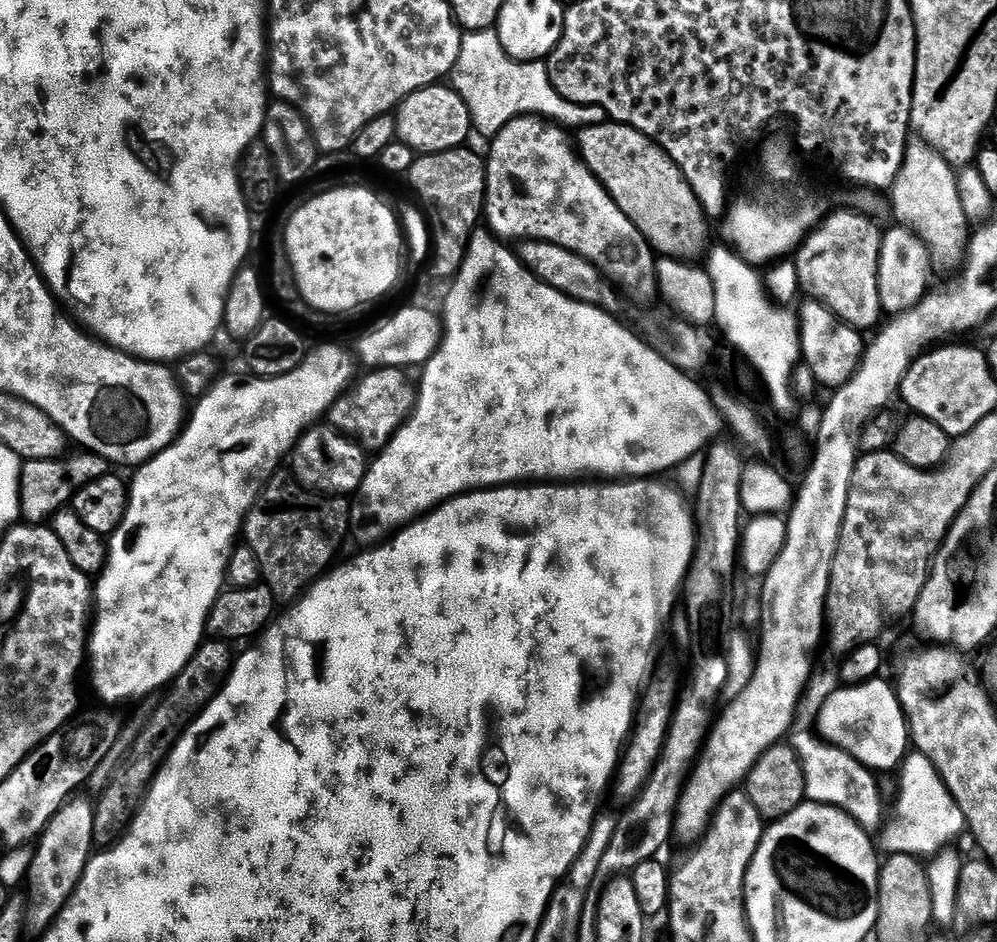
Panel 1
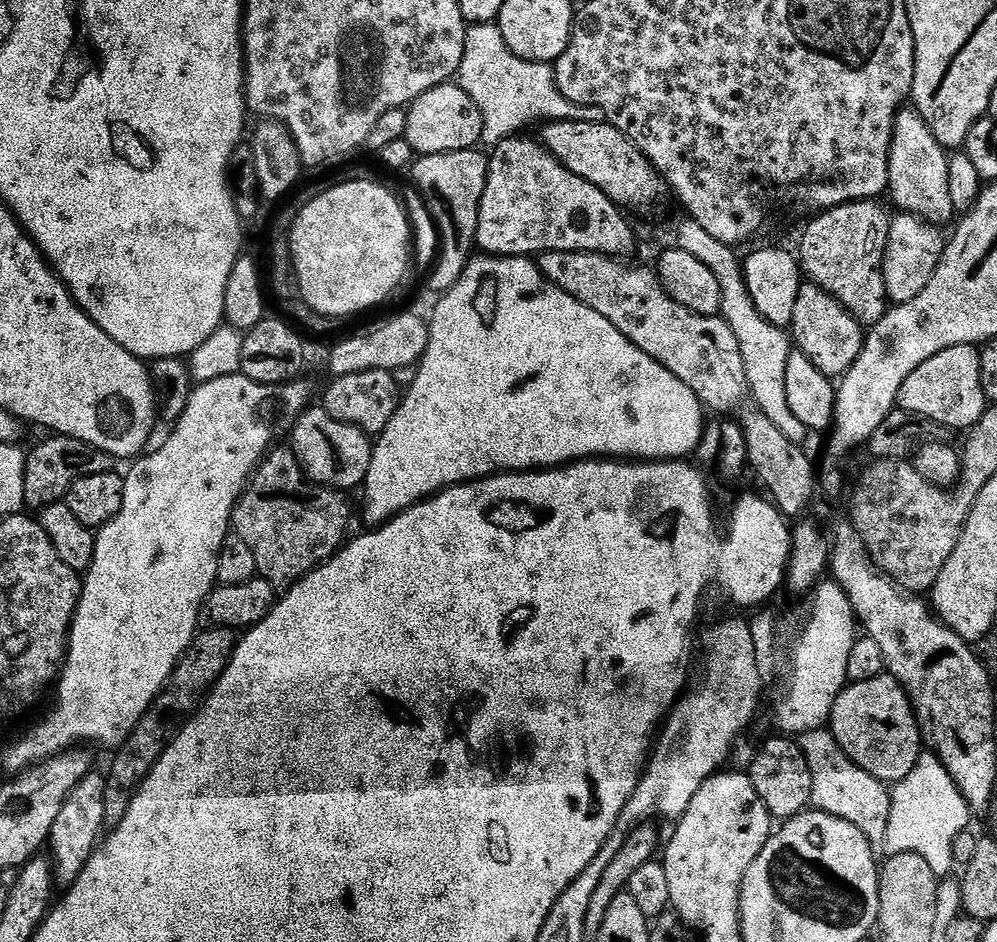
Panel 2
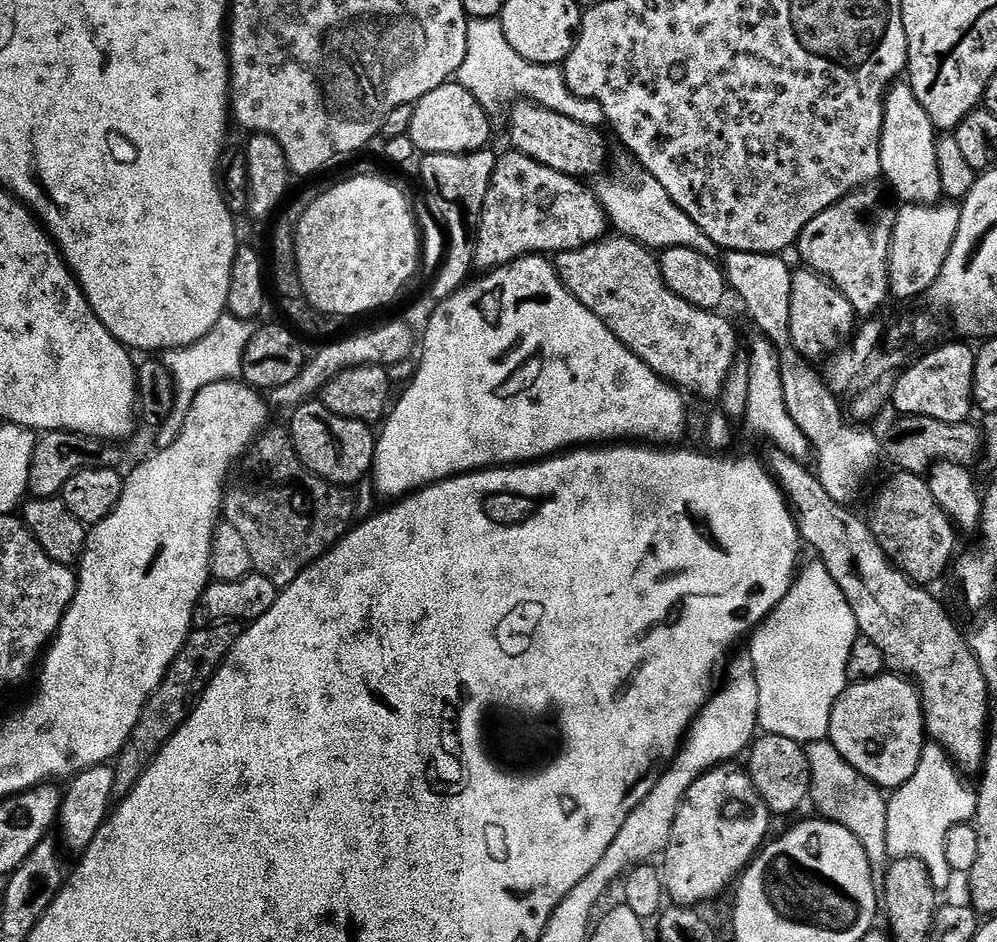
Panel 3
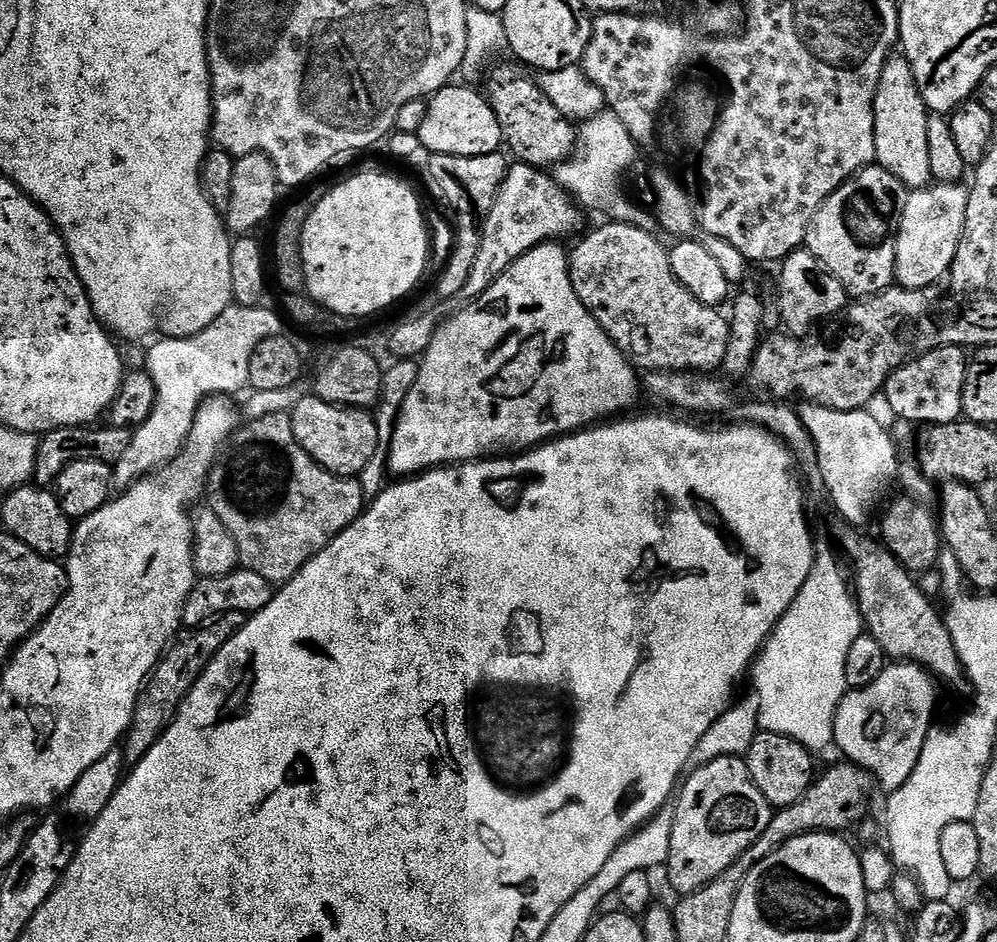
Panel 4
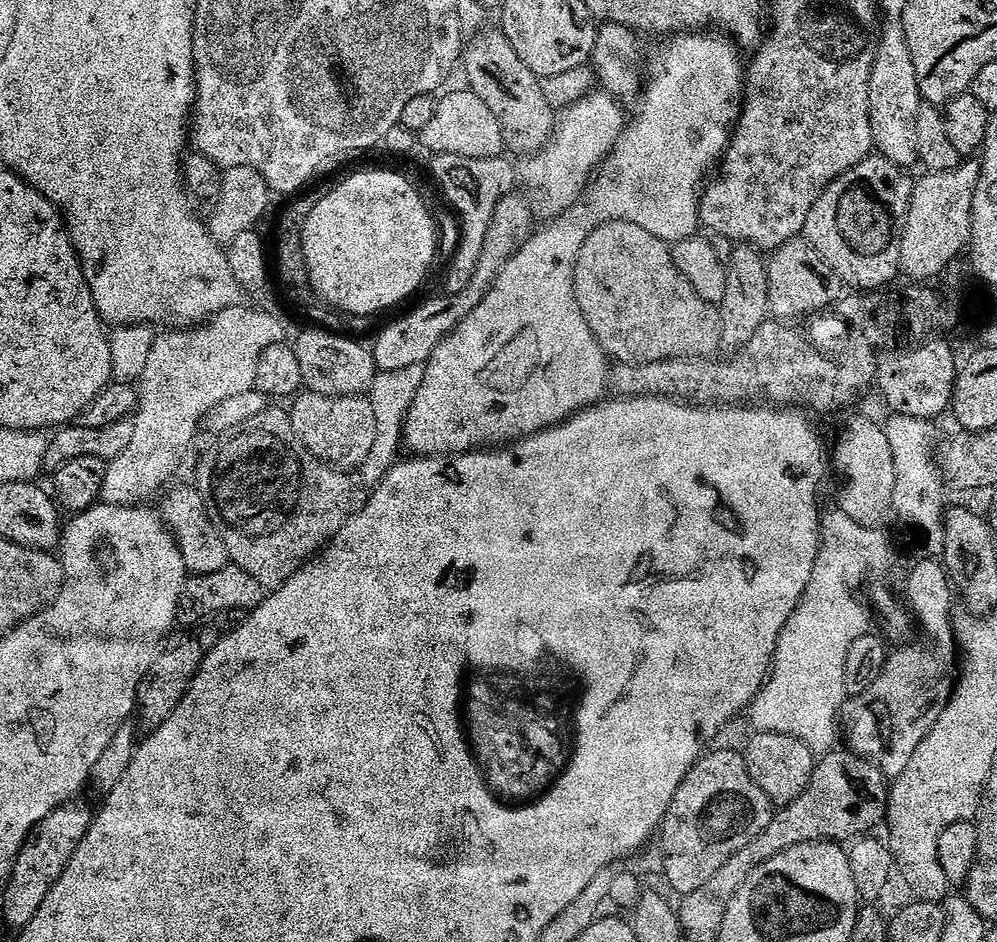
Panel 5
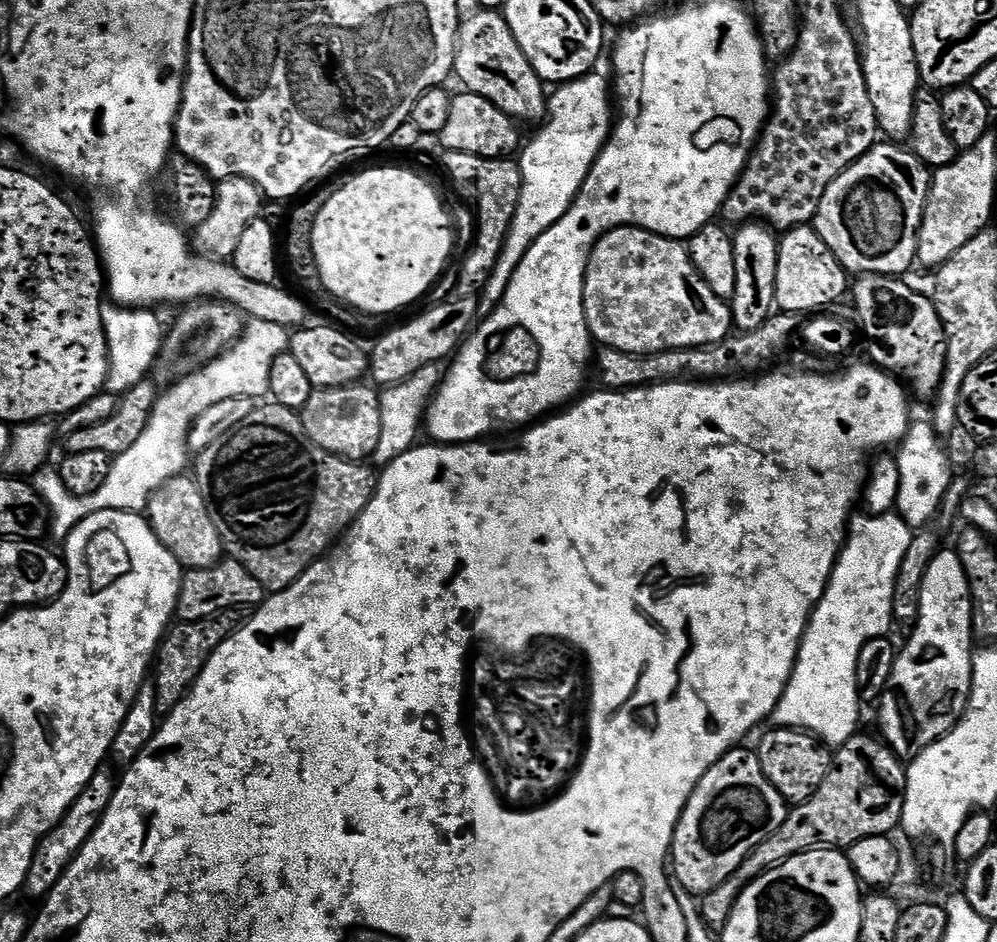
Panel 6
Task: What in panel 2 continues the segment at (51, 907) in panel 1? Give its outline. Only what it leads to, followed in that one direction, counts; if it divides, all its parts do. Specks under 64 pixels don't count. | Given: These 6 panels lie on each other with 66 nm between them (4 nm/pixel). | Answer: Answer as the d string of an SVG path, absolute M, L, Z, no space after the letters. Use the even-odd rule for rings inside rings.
M96 770L89 772L86 778L82 778L82 782L78 782L78 786L74 786L74 790L70 790L62 810L58 810L58 818L54 818L54 826L48 835L46 852L49 852L47 855L52 866L52 878L59 887L61 884L61 889L64 890L71 888L82 874L89 858L98 847L98 841L101 839L100 828L105 827L108 781L101 773L99 776L98 772Z

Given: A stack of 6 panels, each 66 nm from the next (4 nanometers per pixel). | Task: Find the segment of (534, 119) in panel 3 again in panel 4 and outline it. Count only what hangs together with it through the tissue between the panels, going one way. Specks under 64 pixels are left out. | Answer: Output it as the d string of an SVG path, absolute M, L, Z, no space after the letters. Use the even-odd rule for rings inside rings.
M499 64L487 73L489 76L486 95L498 118L498 126L502 126L502 138L507 151L513 157L516 155L515 159L519 163L529 164L532 168L548 170L563 164L577 147L577 125L567 120L562 110L558 110L558 106L554 106L554 102L546 98L546 94L533 77L531 80L530 77L523 76L519 67L516 69L508 64Z

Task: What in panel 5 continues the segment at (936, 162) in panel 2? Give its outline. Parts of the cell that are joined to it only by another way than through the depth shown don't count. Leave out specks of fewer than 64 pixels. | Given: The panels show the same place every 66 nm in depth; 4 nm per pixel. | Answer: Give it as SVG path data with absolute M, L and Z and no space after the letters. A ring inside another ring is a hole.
M892 24L883 29L880 52L872 71L872 134L879 155L905 170L911 169L911 164L922 156L920 104L922 97L908 40L903 27Z

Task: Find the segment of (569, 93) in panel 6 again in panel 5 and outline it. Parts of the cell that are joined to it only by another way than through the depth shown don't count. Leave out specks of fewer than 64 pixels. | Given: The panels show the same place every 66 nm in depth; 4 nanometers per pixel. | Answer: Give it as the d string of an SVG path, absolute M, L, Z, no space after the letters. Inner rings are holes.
M594 90L563 109L554 135L542 151L527 161L528 184L540 195L544 208L552 214L565 212L581 199L590 177L616 149L624 133L626 119L621 101L609 92Z

